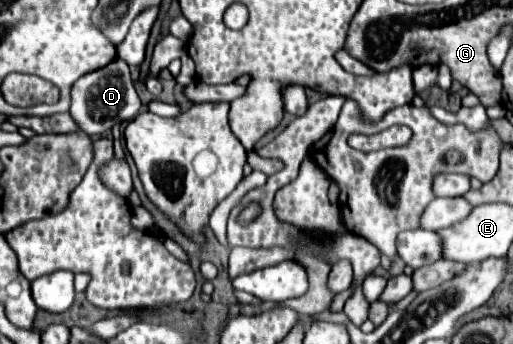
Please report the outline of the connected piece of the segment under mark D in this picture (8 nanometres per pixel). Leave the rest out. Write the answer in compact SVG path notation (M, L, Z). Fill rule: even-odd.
M120 58L112 60L110 64L106 64L96 72L82 76L80 80L76 80L72 88L70 116L74 118L74 122L78 122L78 128L82 128L90 136L110 130L116 122L132 120L138 114L138 110L140 110L140 98L134 90L130 68Z

